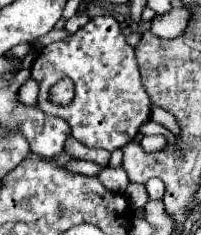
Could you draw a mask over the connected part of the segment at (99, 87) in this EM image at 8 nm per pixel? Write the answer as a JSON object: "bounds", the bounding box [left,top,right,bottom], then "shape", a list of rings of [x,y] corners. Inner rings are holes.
{"bounds":[32,17,152,149],"shape":[[[94,17],[74,35],[44,47],[34,59],[32,79],[40,85],[38,107],[46,115],[64,119],[72,135],[90,149],[122,149],[152,119],[152,101],[140,83],[134,49],[126,43],[114,17]],[[64,77],[74,81],[76,97],[68,107],[58,107],[48,101],[48,95],[50,87]]]}

